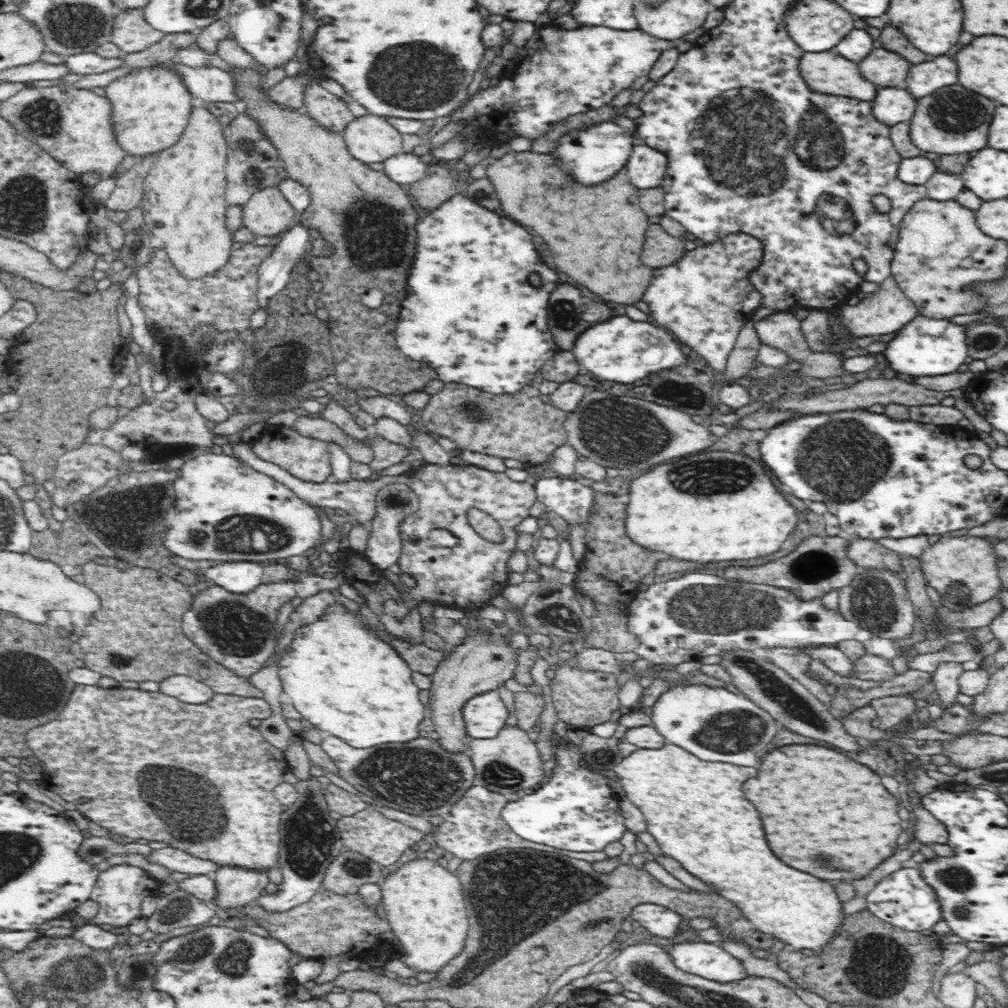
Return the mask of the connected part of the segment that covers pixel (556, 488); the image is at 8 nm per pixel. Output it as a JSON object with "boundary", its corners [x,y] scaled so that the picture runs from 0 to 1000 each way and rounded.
{"boundary":[[[533,473],[531,489],[534,498],[558,512],[565,522],[573,522],[582,516],[591,483],[572,473]]]}

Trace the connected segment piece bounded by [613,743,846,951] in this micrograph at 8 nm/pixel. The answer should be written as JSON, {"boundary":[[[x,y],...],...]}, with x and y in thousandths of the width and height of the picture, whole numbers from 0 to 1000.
{"boundary":[[[661,737],[657,742],[634,742],[623,750],[614,751],[608,764],[616,775],[620,792],[638,806],[642,824],[649,829],[658,847],[673,853],[682,865],[706,879],[713,889],[730,897],[748,922],[764,930],[763,934],[770,932],[794,942],[805,940],[809,943],[818,939],[831,925],[839,909],[827,881],[817,873],[810,873],[800,865],[790,865],[788,861],[774,857],[774,853],[766,849],[758,833],[754,810],[736,786],[738,774],[750,770],[750,762],[698,756],[686,746]]]}

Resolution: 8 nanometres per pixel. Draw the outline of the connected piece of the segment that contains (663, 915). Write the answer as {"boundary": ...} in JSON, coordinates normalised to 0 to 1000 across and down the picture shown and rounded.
{"boundary":[[[635,897],[626,906],[628,913],[633,913],[647,929],[653,931],[669,931],[673,929],[675,917],[679,911],[666,902],[651,897]]]}

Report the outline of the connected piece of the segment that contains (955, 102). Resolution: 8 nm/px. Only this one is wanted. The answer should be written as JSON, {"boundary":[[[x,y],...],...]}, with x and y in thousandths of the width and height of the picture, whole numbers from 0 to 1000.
{"boundary":[[[952,83],[933,87],[927,93],[910,99],[908,114],[902,119],[903,137],[913,149],[927,153],[956,153],[974,149],[980,145],[980,127],[988,103],[968,91],[962,93]]]}

